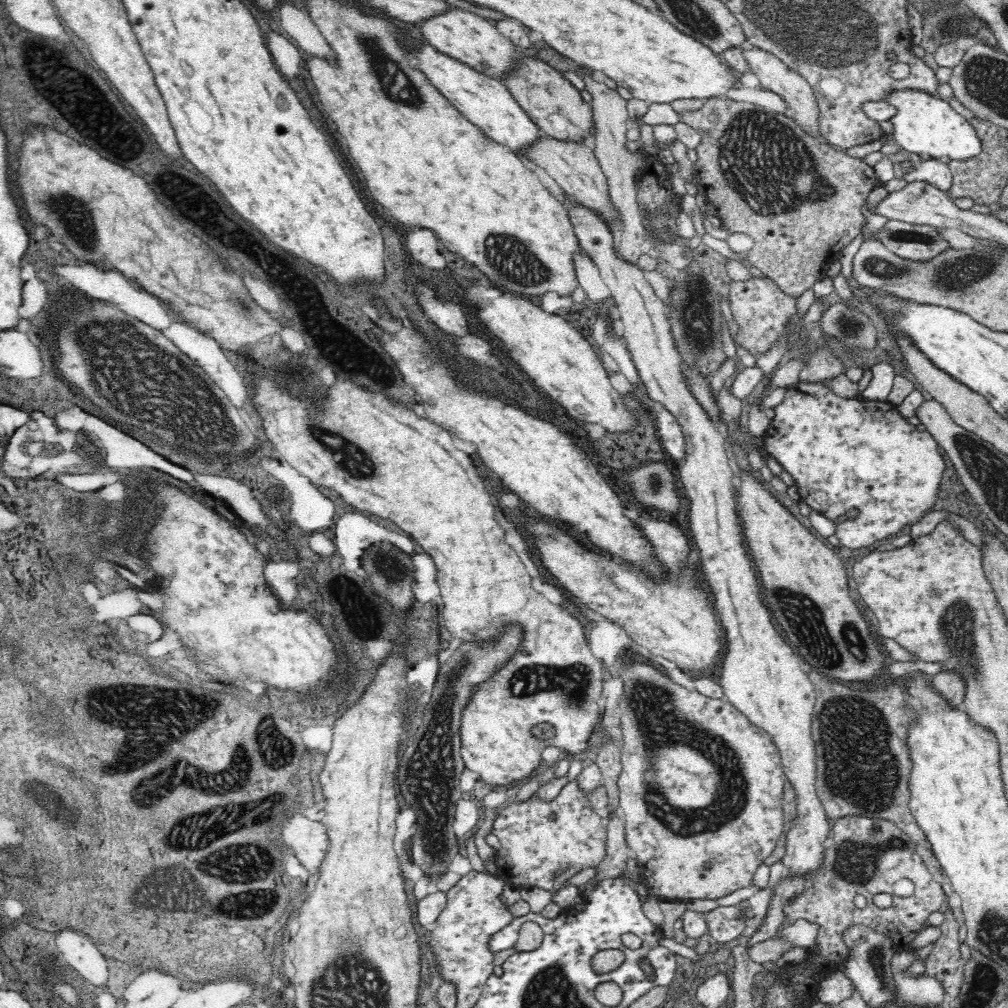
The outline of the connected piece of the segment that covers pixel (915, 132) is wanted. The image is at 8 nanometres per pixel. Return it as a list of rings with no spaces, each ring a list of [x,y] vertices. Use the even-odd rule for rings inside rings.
[[[902,90],[900,93],[890,94],[886,101],[898,107],[898,112],[890,120],[894,125],[894,132],[884,133],[879,140],[882,144],[891,139],[912,154],[928,156],[929,159],[943,162],[968,162],[981,156],[982,141],[978,137],[977,130],[970,124],[970,120],[964,119],[950,107],[947,100],[934,98],[917,90]]]

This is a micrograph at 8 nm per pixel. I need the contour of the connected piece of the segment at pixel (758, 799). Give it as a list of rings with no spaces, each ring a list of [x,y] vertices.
[[[644,663],[628,664],[628,672],[622,674],[626,682],[626,698],[620,702],[622,708],[622,734],[624,748],[621,752],[621,773],[619,776],[619,806],[626,814],[625,839],[631,848],[633,857],[640,865],[640,872],[645,879],[644,885],[652,896],[666,900],[716,900],[730,895],[736,890],[750,887],[754,883],[756,870],[765,864],[775,849],[780,837],[784,836],[785,827],[783,802],[787,781],[782,769],[782,755],[774,739],[764,729],[753,725],[744,713],[740,712],[730,701],[708,698],[697,690],[687,690],[674,683],[666,674],[658,674],[658,670],[644,666]]]

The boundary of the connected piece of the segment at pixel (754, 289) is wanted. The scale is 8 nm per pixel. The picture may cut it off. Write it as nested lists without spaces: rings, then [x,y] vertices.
[[[754,276],[745,283],[733,281],[730,288],[730,309],[738,324],[736,341],[755,357],[768,352],[772,345],[784,336],[782,332],[790,324],[792,316],[798,313],[796,298],[784,294],[766,276],[762,278]]]

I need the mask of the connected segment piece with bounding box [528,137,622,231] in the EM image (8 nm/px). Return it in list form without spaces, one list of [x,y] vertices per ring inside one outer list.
[[[547,137],[534,145],[528,155],[528,160],[544,168],[554,178],[569,202],[597,214],[610,231],[617,228],[617,223],[622,220],[622,215],[610,197],[607,176],[603,173],[591,145],[578,142],[558,142]]]

